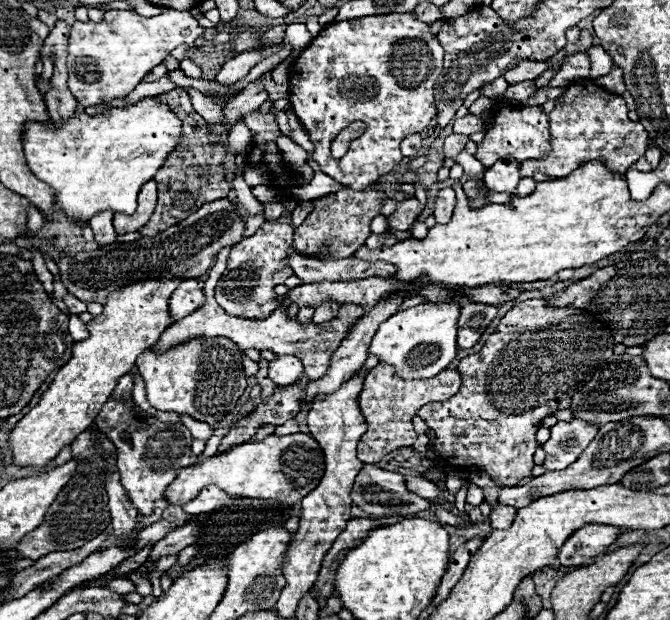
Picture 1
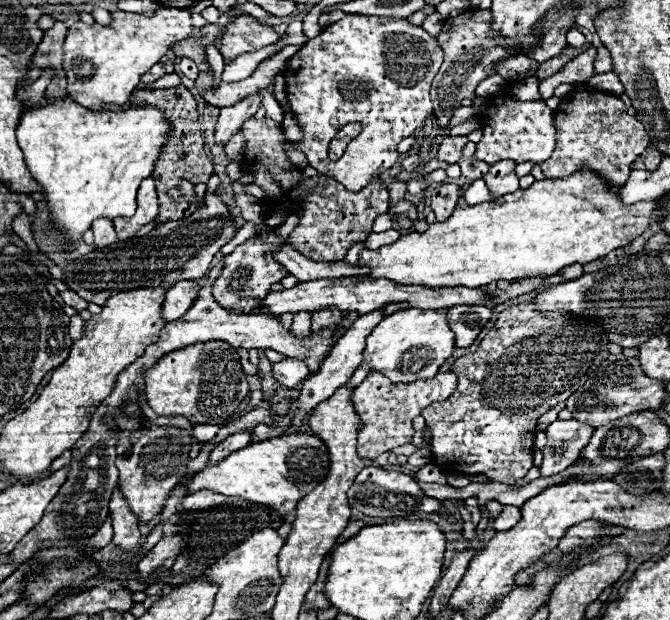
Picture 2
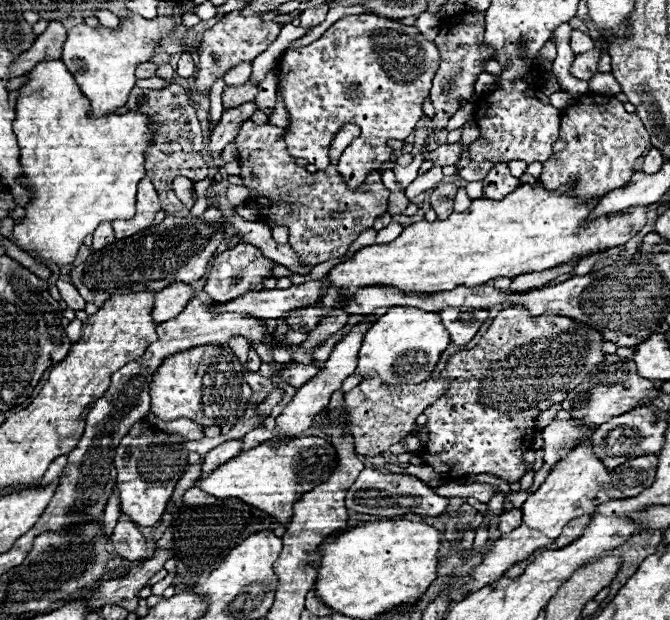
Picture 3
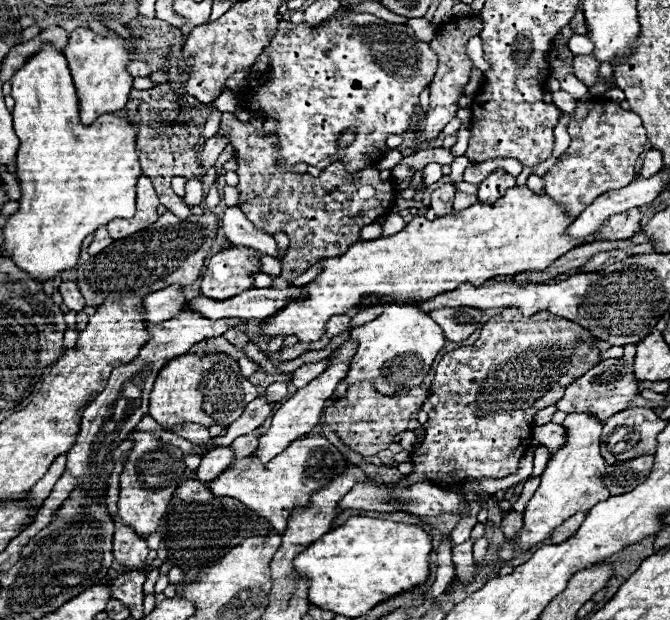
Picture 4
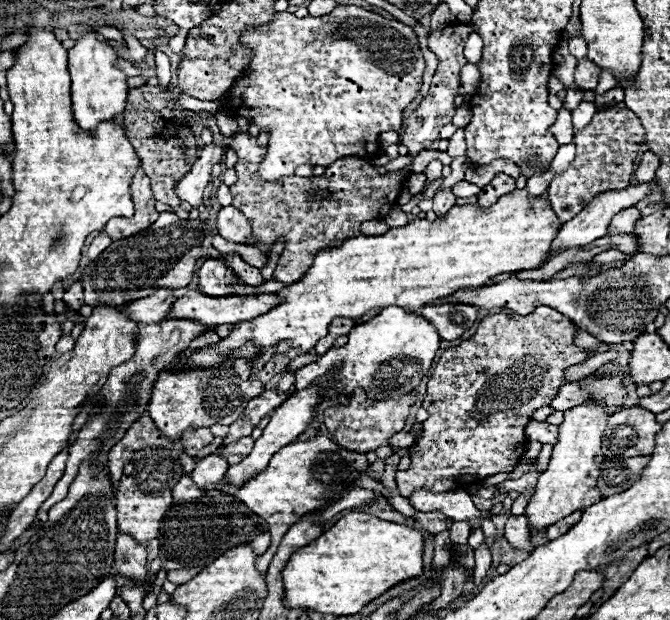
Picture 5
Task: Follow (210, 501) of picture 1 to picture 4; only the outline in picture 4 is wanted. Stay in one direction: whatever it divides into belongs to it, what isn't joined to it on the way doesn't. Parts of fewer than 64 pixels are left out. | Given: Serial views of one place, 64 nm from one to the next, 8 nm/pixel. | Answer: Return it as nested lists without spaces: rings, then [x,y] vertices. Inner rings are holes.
[[[186,480],[186,482],[182,482],[178,486],[176,496],[180,500],[184,500],[184,502],[202,502],[202,500],[212,500],[214,498],[214,494],[208,492],[204,488],[204,484],[198,482],[198,480]]]

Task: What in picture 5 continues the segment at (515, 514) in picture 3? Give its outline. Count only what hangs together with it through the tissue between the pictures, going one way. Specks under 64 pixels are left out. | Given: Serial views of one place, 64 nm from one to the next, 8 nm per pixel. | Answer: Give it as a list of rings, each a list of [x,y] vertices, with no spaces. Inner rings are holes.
[[[510,516],[506,522],[504,536],[512,548],[526,550],[526,552],[530,552],[534,548],[530,542],[530,528],[528,528],[526,516]]]

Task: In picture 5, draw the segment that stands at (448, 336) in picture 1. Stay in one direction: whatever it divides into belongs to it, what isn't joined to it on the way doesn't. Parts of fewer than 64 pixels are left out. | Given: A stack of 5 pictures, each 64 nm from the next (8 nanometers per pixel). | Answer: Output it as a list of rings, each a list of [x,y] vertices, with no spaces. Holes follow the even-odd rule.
[[[390,306],[374,316],[370,322],[354,326],[354,332],[348,334],[346,346],[330,348],[326,354],[320,356],[320,360],[298,368],[294,386],[296,390],[302,390],[326,372],[338,368],[332,388],[324,392],[326,400],[336,398],[340,390],[348,396],[356,386],[364,388],[372,400],[400,398],[404,394],[410,394],[420,384],[420,380],[432,366],[436,350],[438,332],[426,318],[416,312],[406,312],[404,308]]]

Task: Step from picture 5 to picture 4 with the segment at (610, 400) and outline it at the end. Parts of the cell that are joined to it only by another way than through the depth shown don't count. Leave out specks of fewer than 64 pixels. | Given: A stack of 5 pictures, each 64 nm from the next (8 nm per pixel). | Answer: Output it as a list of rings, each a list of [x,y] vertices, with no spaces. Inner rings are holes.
[[[608,358],[608,360],[602,360],[598,366],[594,366],[592,370],[588,370],[576,382],[572,382],[564,392],[564,398],[558,400],[556,406],[558,406],[558,410],[564,410],[566,414],[570,414],[570,412],[590,412],[590,416],[598,416],[598,420],[604,422],[610,416],[626,410],[630,406],[630,402],[640,392],[642,392],[640,380],[636,380],[632,364],[624,362],[622,358]]]

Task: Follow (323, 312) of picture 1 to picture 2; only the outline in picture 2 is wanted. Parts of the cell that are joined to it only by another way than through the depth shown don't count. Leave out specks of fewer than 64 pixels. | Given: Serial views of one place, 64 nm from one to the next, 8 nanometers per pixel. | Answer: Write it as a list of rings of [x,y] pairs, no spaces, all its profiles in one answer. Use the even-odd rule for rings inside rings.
[[[320,308],[312,314],[312,330],[320,332],[322,328],[326,328],[330,324],[338,324],[342,318],[344,316],[338,308]]]

